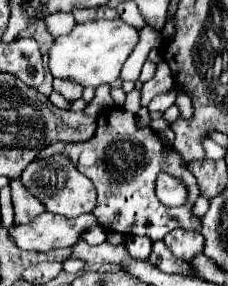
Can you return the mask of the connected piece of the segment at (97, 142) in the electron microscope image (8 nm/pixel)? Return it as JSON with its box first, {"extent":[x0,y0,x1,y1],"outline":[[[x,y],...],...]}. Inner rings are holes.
{"extent":[39,107,201,241],"outline":[[[119,107],[109,109],[97,117],[97,131],[93,139],[81,143],[56,141],[46,146],[39,157],[51,157],[57,151],[69,155],[73,163],[77,163],[79,171],[93,181],[97,197],[105,197],[105,223],[119,219],[119,225],[105,225],[105,229],[123,235],[149,235],[153,241],[163,239],[175,227],[201,231],[201,219],[193,215],[193,205],[201,195],[197,179],[175,149],[165,149],[163,141],[151,127],[137,125],[137,117],[133,113]],[[159,171],[167,171],[187,183],[189,199],[183,207],[167,207],[157,199],[155,177]]]}

